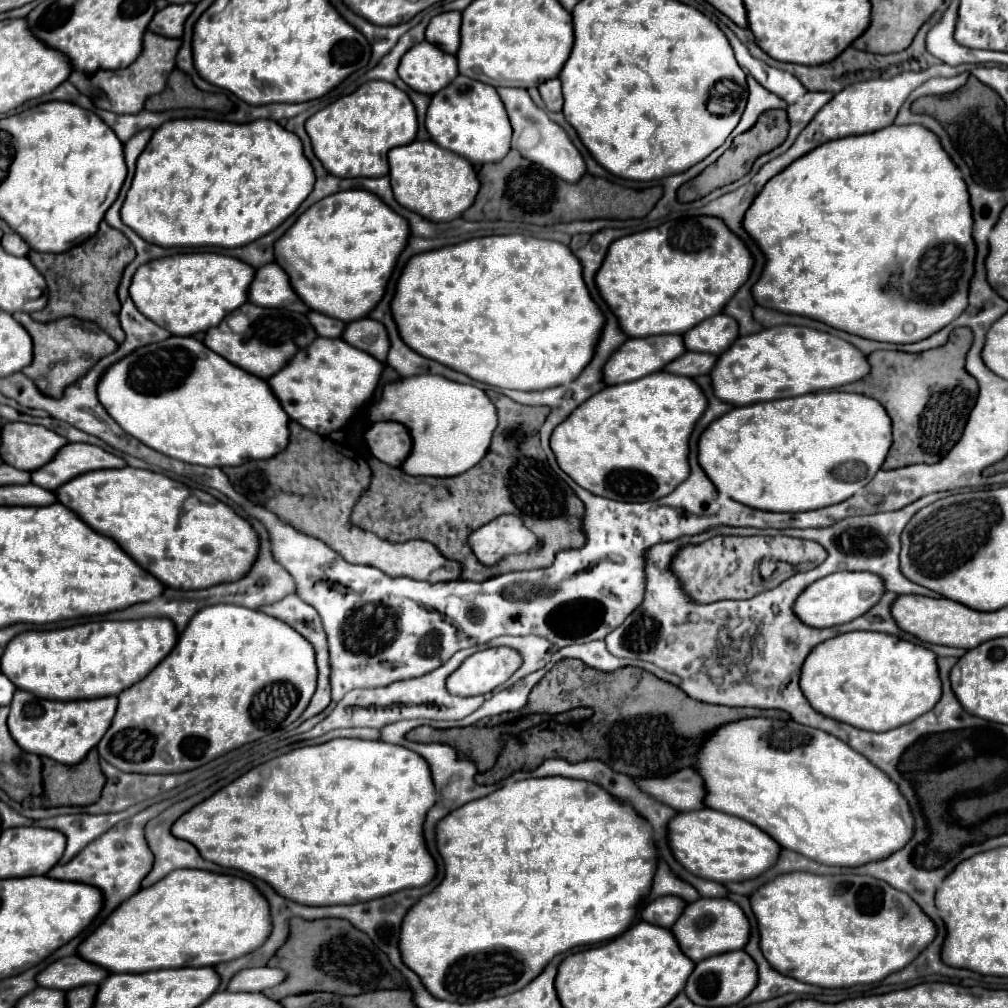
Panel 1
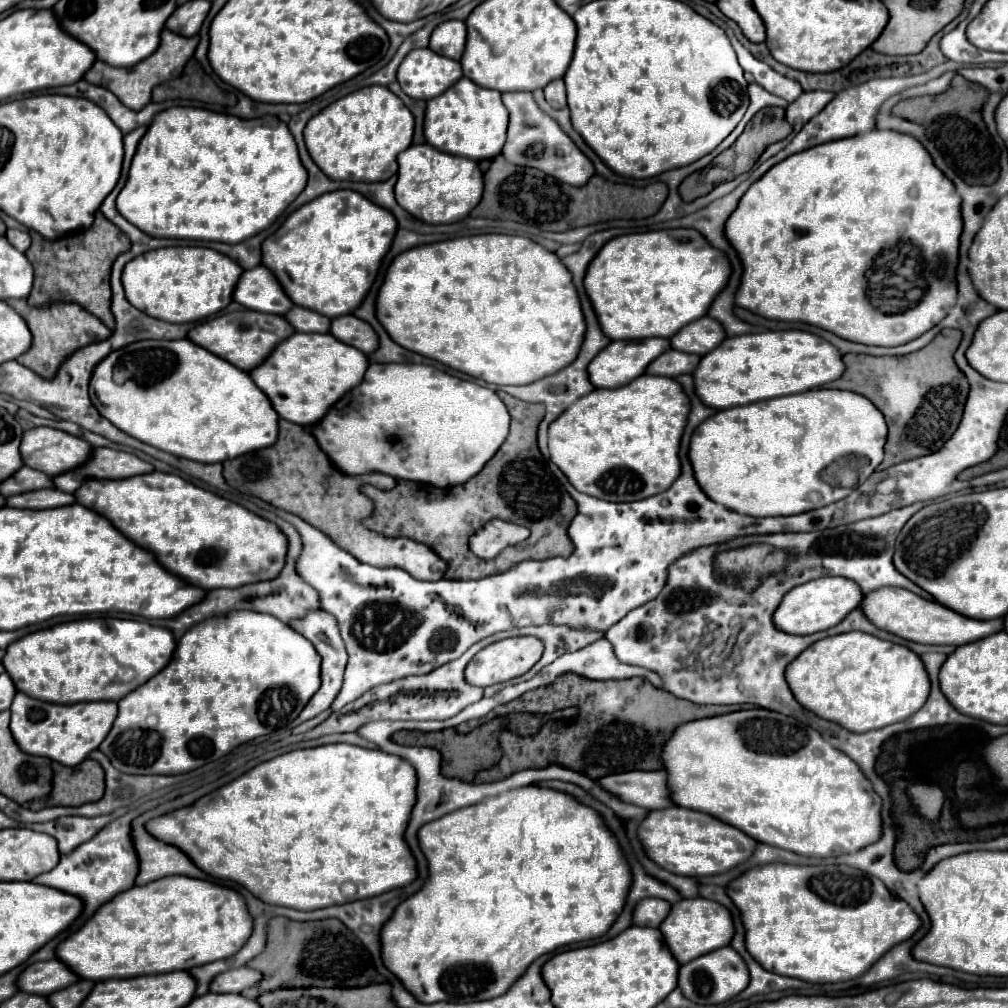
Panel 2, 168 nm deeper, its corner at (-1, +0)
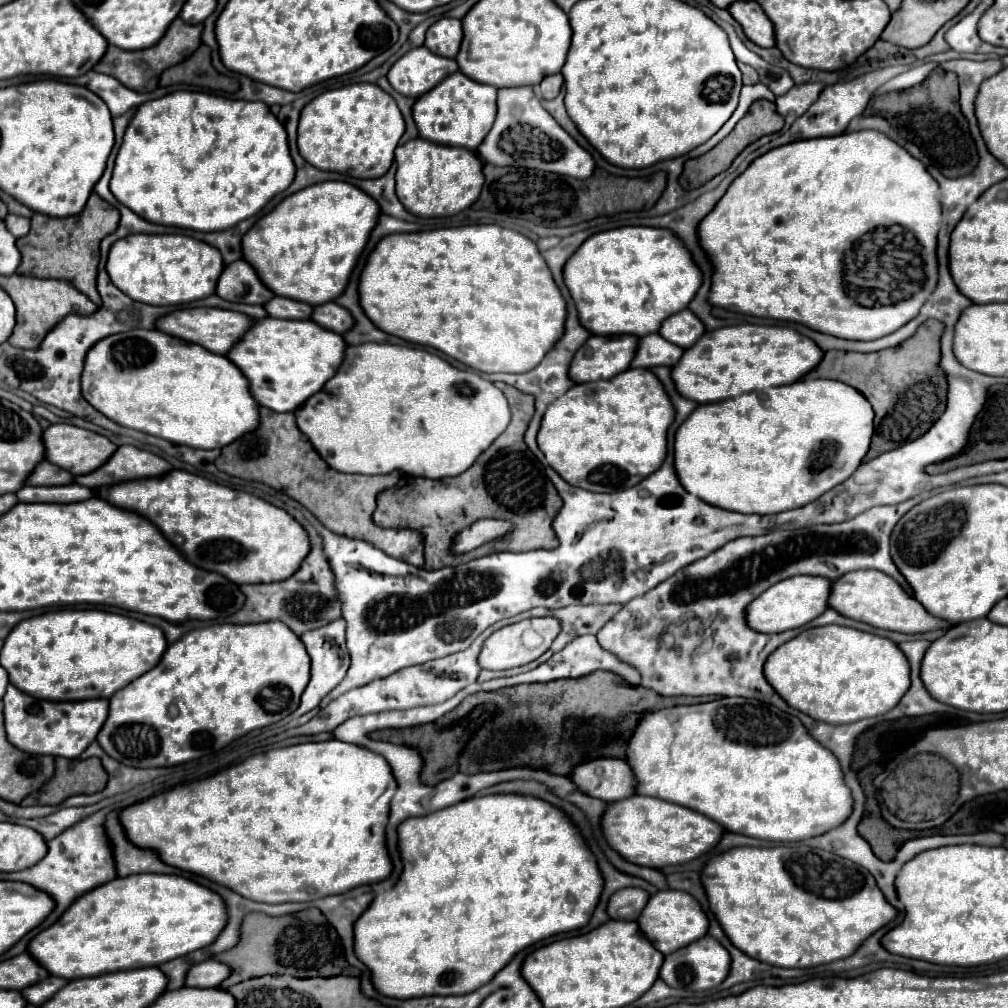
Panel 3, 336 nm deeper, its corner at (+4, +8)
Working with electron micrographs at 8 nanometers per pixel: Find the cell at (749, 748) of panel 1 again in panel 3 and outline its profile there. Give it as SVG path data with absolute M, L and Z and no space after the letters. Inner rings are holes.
M725 697L725 699L717 699L717 701L709 701L709 703L679 705L679 707L671 707L671 709L661 709L661 711L647 713L641 719L641 723L637 725L635 735L629 741L627 761L629 761L629 765L633 767L633 771L637 775L637 793L639 795L649 795L649 797L659 797L663 801L679 803L683 807L689 807L693 811L699 811L705 817L721 823L731 833L741 833L741 835L757 837L757 839L765 839L765 841L789 843L789 841L803 841L803 839L819 837L825 831L831 831L833 827L839 827L849 817L849 811L853 811L853 797L851 797L849 787L845 787L845 779L841 775L841 765L837 763L837 757L833 753L829 753L827 747L821 747L821 743L817 743L807 733L807 729L803 727L803 723L795 715L783 713L777 707L767 705L767 703L761 703L757 699Z

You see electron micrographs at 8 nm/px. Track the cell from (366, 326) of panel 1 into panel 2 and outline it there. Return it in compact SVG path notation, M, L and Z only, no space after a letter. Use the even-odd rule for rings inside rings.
M354 315L334 317L330 325L330 335L346 345L360 349L362 353L370 353L374 351L374 347L378 347L378 337L374 335L374 329Z

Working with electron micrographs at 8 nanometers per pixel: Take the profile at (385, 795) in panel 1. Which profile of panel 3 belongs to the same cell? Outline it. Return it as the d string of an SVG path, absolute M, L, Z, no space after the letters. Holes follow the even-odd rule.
M339 739L323 741L323 743L301 743L301 745L291 745L291 747L279 747L279 749L269 749L265 753L257 753L217 775L211 775L207 779L175 787L171 791L165 791L161 795L155 795L143 803L131 805L121 811L121 823L125 825L127 837L137 845L145 849L155 849L161 859L173 867L179 867L183 871L191 871L197 875L203 875L219 885L225 885L233 889L235 893L259 901L259 903L301 903L301 901L313 901L321 899L325 895L339 895L349 889L355 889L359 885L371 885L387 879L393 873L393 861L387 851L385 843L385 819L389 819L389 803L393 795L397 793L397 781L393 779L393 773L389 769L389 763L385 763L385 757L365 749L357 747Z

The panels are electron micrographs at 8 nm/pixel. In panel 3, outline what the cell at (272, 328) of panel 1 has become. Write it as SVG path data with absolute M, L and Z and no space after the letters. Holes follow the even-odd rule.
M195 307L195 309L179 309L167 317L161 317L157 321L157 329L165 331L167 335L181 337L189 343L197 343L213 353L227 355L231 351L231 347L237 345L243 339L243 335L253 327L253 323L255 323L255 319L245 315L245 313L213 309L213 307Z

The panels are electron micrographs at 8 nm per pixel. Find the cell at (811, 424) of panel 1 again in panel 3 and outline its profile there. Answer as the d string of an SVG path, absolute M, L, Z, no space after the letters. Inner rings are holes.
M801 379L761 393L699 405L677 429L675 469L681 485L709 505L737 513L773 515L803 507L847 481L867 455L871 437L873 407L859 391L841 381Z

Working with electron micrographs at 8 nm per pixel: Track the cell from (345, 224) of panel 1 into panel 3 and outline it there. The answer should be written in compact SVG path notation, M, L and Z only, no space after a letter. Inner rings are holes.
M323 181L293 193L259 219L243 237L243 257L275 295L317 307L345 291L379 215L377 201L355 185Z

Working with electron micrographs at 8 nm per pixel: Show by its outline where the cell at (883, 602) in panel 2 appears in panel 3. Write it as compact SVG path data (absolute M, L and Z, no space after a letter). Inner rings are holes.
M873 569L853 571L833 581L831 589L833 591L831 591L829 603L835 611L851 619L865 621L879 629L889 629L889 631L899 631L899 633L927 633L927 631L951 627L951 623L931 615L915 597L907 595L907 591L901 589L895 579L891 579L889 575L881 571L873 571Z

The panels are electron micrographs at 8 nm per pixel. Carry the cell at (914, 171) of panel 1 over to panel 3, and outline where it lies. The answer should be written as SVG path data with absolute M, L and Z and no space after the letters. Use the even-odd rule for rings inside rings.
M863 129L855 133L843 133L837 137L817 137L817 139L787 143L755 159L747 167L747 171L741 173L731 183L731 187L721 197L717 207L699 223L701 247L709 253L709 259L715 267L709 303L715 307L723 307L723 309L753 315L753 317L801 323L815 331L829 333L841 339L859 339L859 341L881 339L885 335L895 333L899 327L903 327L913 317L917 317L923 303L929 299L929 295L933 293L933 287L937 285L939 223L941 223L941 195L939 195L937 181L929 175L929 171L919 159L909 155L907 149L903 149L887 135L881 135L879 131L873 131L873 129Z

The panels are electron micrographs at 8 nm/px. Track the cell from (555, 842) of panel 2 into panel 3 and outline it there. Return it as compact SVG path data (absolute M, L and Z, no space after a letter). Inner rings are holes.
M499 793L499 795L483 795L483 797L471 797L461 803L455 803L453 807L429 813L425 817L413 817L399 825L399 851L403 859L403 873L395 887L391 887L387 893L379 893L369 909L357 919L355 923L355 953L357 957L371 969L373 985L379 993L387 997L397 999L411 999L417 995L465 995L481 987L481 983L489 983L513 955L517 955L521 949L557 935L567 933L579 927L585 927L599 903L599 897L603 893L603 875L599 871L597 859L589 845L585 843L583 835L579 833L579 827L569 819L565 811L559 807L533 797L533 795L517 795L517 793Z

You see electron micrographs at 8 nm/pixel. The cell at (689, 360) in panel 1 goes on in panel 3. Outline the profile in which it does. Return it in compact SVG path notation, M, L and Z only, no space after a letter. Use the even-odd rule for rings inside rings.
M659 333L653 335L645 335L639 339L639 347L637 347L637 355L631 361L631 367L657 367L657 365L667 365L673 367L677 363L677 359L681 359L683 349L669 343L667 339L661 339Z

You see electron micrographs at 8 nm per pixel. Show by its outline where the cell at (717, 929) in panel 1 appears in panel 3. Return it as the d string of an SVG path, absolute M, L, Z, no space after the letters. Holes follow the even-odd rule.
M665 889L665 891L655 893L649 899L647 907L643 909L643 913L639 917L639 927L649 937L649 941L657 947L657 951L661 951L663 955L669 955L681 947L687 947L689 943L705 937L709 933L709 919L693 895L689 895L685 891Z

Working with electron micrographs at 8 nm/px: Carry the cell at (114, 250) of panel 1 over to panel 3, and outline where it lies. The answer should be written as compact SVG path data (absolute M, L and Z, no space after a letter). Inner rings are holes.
M91 193L85 209L75 215L75 217L63 217L63 219L53 219L47 215L35 213L31 217L31 231L27 237L21 237L17 241L17 249L21 251L21 265L17 269L19 275L33 275L39 279L61 279L71 283L77 291L87 295L97 307L101 307L101 297L97 293L97 265L99 265L99 243L103 237L111 235L119 225L119 211L111 207L107 201L103 201L97 193Z

